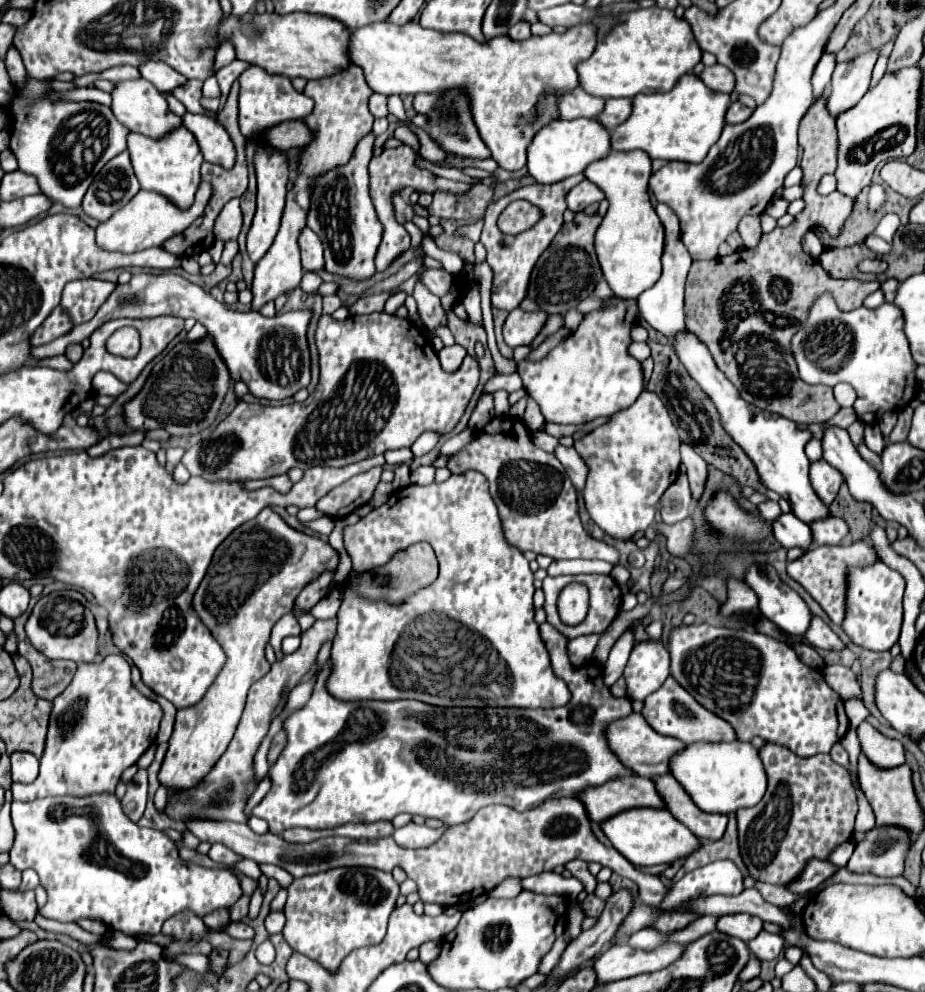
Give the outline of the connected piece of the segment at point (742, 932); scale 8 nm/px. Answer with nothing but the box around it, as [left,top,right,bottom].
[718,914,764,942]

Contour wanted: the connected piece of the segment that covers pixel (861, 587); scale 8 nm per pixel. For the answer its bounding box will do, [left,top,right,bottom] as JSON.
[842,560,904,652]

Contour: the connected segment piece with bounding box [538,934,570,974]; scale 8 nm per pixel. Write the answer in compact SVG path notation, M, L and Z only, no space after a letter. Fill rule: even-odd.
M564 934L554 942L554 946L552 946L552 950L542 958L542 962L540 962L540 968L538 968L538 974L548 974L554 966L556 966L556 962L558 962L558 958L560 958L560 954L562 954L562 950L564 950L564 946L568 944L570 940L568 938L564 938Z

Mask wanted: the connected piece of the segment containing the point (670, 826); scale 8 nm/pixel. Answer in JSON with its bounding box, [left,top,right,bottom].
[602,810,702,866]

